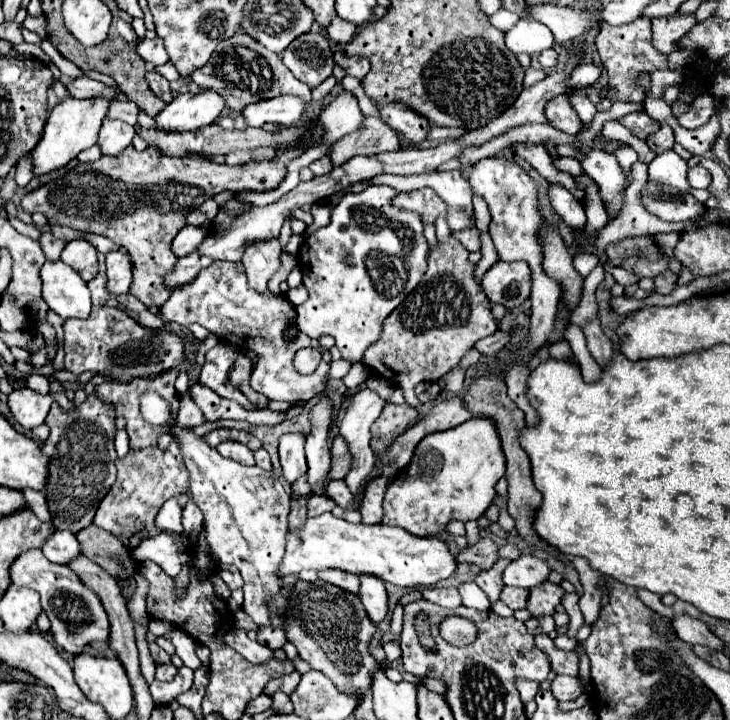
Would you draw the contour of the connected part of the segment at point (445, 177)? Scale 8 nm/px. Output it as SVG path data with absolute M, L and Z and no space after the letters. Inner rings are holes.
M472 165L444 171L444 173L426 173L426 175L380 175L374 177L374 183L386 183L400 191L414 191L420 187L432 187L438 197L448 205L448 227L452 233L472 227L474 209L472 209L472 189L468 183L468 173L472 171Z

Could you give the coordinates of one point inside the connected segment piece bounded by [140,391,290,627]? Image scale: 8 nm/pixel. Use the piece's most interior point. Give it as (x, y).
(245, 509)

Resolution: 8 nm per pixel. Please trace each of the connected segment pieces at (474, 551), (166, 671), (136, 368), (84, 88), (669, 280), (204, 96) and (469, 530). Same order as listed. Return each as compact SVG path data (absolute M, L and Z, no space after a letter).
M442 533L440 539L444 539L450 545L450 551L454 553L456 561L476 563L480 569L492 569L492 565L500 559L498 545L492 539L488 539L488 537L482 537L474 547L464 547L462 551L458 551L456 543L448 537L448 533Z
M156 663L156 679L158 681L172 681L176 667L172 663Z
M92 307L92 313L88 319L70 319L64 323L64 345L62 345L66 357L64 367L66 371L74 375L82 375L84 371L94 371L98 375L108 375L112 381L130 381L134 377L150 375L150 373L162 373L178 367L186 359L186 341L178 337L172 331L148 331L140 327L136 321L132 321L122 309L118 307Z
M78 77L70 83L66 83L66 91L70 93L70 97L76 97L76 99L88 99L88 97L108 97L114 101L114 89L100 83L100 81L94 81L90 77Z
M672 271L662 273L662 275L658 275L658 277L654 279L654 283L656 283L656 291L658 291L658 293L670 295L670 293L674 291L674 273L672 273Z
M184 93L178 95L170 105L166 105L166 109L158 117L154 117L154 121L158 129L164 131L194 131L198 127L214 123L224 109L226 101L218 93Z
M470 520L465 523L467 545L474 545L480 537L480 529L478 527L477 521Z

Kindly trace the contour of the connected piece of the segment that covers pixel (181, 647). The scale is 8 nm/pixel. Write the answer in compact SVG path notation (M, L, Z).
M174 629L168 637L174 643L176 653L182 659L182 663L186 667L190 667L192 671L196 671L200 667L200 659L196 657L196 651L194 651L194 639L186 631L182 631L182 629Z

